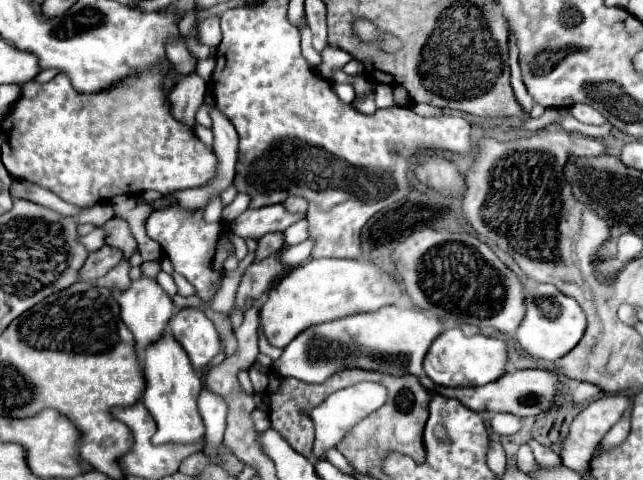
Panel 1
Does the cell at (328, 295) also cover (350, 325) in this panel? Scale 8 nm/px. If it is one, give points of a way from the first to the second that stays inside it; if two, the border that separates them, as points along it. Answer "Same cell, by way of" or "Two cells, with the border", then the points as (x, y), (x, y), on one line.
Two cells, with the border (283, 349), (300, 332), (316, 324), (337, 320), (338, 318), (355, 313), (373, 312), (387, 305), (395, 305)

